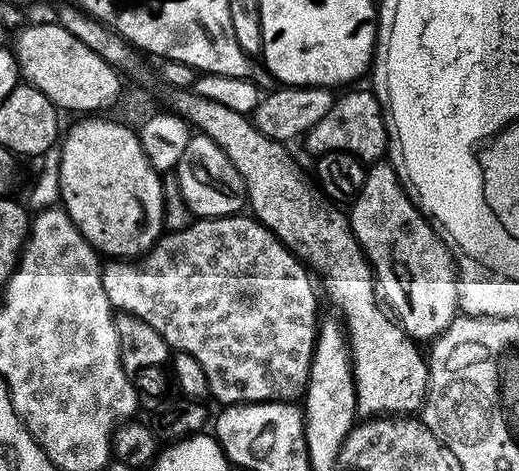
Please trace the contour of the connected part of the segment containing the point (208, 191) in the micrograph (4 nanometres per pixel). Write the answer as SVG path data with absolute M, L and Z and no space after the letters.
M202 135L192 136L185 147L177 166L181 195L189 203L192 214L200 217L229 217L240 212L247 200L247 189L243 185L241 175L237 175L237 167L229 163L229 155L213 143L213 139Z

